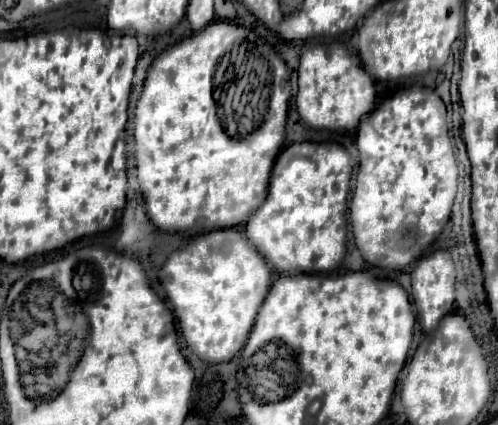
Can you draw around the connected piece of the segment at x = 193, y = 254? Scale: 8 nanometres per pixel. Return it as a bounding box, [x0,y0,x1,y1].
[160,228,270,362]

